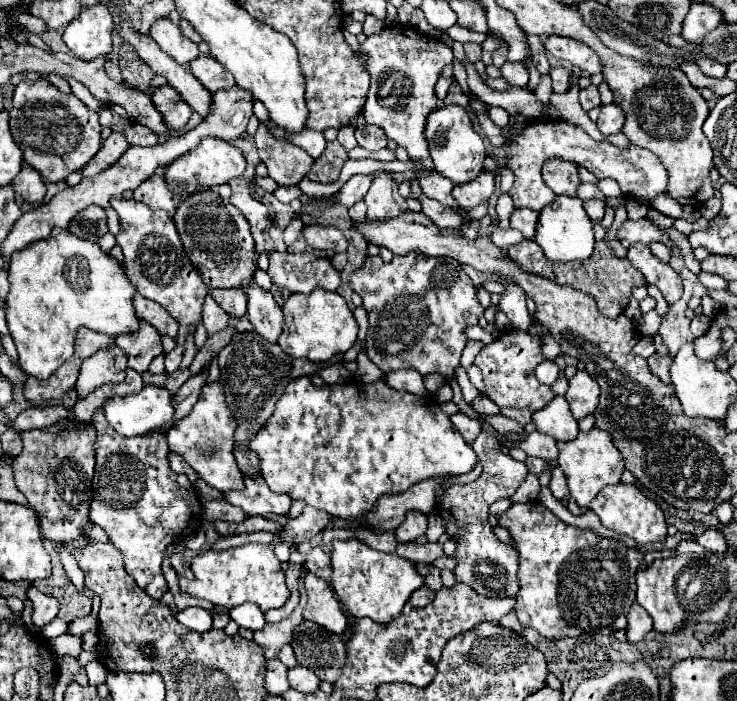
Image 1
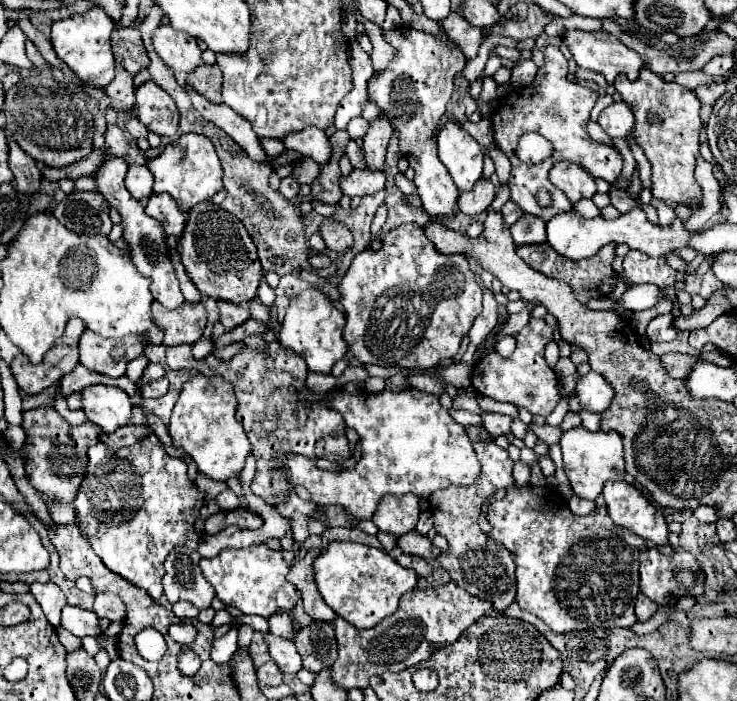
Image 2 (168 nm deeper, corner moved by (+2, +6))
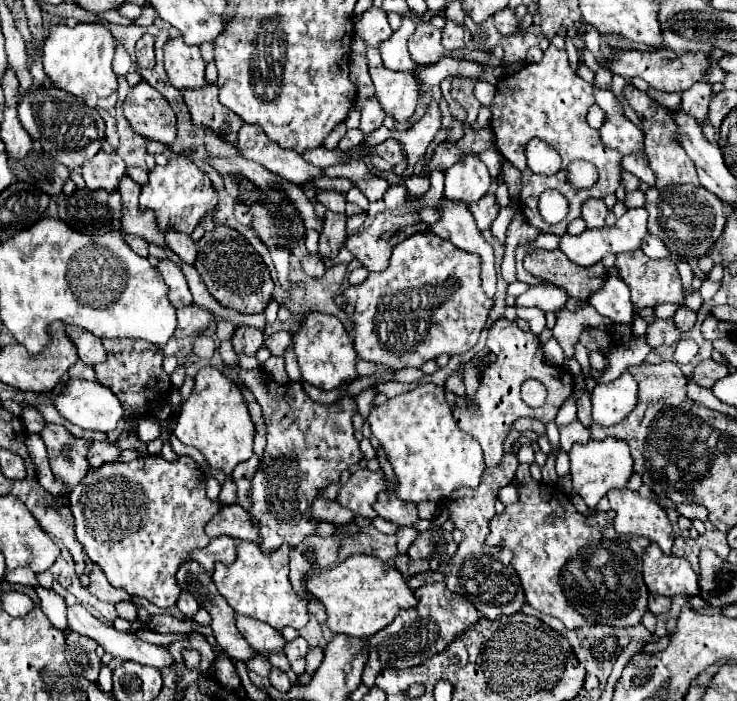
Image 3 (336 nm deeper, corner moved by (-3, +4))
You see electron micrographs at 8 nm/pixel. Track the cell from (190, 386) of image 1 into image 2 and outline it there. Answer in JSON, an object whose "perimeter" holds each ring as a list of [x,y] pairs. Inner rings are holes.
{"perimeter":[[[127,424],[127,426],[121,426],[119,430],[115,430],[113,434],[99,434],[101,442],[105,442],[107,446],[111,446],[113,450],[117,448],[123,448],[123,446],[131,446],[139,440],[143,440],[145,436],[149,436],[153,430],[151,426],[147,424],[141,424],[141,426],[133,426],[133,424]]]}

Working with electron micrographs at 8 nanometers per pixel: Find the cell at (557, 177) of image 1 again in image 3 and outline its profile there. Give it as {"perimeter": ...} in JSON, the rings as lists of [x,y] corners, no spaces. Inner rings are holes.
{"perimeter":[[[588,200],[582,206],[582,218],[586,222],[586,228],[602,228],[604,220],[608,216],[608,208],[602,200]]]}

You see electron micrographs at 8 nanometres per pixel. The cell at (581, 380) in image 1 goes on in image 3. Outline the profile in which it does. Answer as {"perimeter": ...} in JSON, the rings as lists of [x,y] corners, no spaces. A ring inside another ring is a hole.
{"perimeter":[[[630,372],[608,384],[596,384],[592,390],[592,418],[596,424],[618,424],[638,404],[638,386]]]}

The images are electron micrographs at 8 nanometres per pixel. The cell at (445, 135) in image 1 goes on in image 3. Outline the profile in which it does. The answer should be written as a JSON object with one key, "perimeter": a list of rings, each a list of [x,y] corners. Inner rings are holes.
{"perimeter":[[[466,154],[462,162],[444,172],[444,184],[444,196],[448,200],[472,204],[488,192],[492,180],[480,158],[476,154]]]}

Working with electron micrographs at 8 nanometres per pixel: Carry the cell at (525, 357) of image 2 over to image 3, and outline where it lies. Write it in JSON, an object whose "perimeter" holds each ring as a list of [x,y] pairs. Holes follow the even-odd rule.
{"perimeter":[[[506,318],[496,320],[488,329],[486,346],[497,355],[497,360],[482,372],[476,394],[472,398],[466,396],[466,406],[455,404],[452,414],[458,426],[480,442],[486,466],[496,466],[504,456],[504,440],[510,432],[510,426],[522,416],[552,422],[564,400],[572,394],[574,378],[572,374],[562,374],[562,368],[546,364],[538,336],[520,330],[515,321],[510,322]],[[528,378],[534,378],[548,388],[548,402],[542,408],[530,408],[520,398],[520,386]],[[472,406],[476,406],[476,410],[472,410]]]}

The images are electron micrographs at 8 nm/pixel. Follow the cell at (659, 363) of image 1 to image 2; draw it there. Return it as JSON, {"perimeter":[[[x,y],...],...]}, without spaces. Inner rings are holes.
{"perimeter":[[[671,352],[671,354],[663,354],[661,356],[661,364],[665,366],[665,372],[671,376],[671,378],[685,378],[691,364],[695,362],[697,358],[695,356],[689,356],[689,354],[679,354],[679,352]]]}

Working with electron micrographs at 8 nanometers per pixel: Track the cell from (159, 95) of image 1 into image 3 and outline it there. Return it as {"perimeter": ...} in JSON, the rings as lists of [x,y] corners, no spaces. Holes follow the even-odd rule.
{"perimeter":[[[138,82],[124,100],[124,116],[132,130],[146,140],[172,144],[176,138],[176,116],[164,96],[148,82]]]}

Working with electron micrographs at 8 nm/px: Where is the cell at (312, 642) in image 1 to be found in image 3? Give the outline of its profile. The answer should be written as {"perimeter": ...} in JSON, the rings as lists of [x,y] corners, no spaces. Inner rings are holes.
{"perimeter":[[[310,648],[308,650],[308,656],[306,656],[306,674],[314,674],[322,662],[322,656],[324,656],[324,650],[322,648]]]}

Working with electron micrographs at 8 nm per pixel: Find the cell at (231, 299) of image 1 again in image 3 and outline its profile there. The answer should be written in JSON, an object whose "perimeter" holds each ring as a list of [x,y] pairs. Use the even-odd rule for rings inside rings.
{"perimeter":[[[240,326],[236,330],[236,334],[232,336],[232,344],[234,344],[234,350],[238,354],[254,356],[264,346],[264,332],[260,328]]]}

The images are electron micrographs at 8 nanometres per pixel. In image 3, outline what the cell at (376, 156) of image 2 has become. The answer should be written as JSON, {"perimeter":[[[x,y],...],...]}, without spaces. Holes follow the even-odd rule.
{"perimeter":[[[368,46],[368,66],[376,88],[376,96],[386,114],[392,114],[396,122],[408,122],[416,110],[420,86],[412,72],[392,72],[384,68],[380,58],[372,58],[372,48]]]}

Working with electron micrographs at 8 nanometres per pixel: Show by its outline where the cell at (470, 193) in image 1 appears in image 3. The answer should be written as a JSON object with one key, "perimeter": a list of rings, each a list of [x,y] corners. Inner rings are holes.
{"perimeter":[[[486,194],[486,196],[482,196],[482,200],[478,200],[476,204],[468,204],[468,210],[472,212],[472,216],[474,216],[474,220],[476,220],[476,226],[478,226],[480,230],[488,230],[488,228],[492,226],[494,218],[496,218],[498,212],[500,212],[500,206],[498,206],[494,194]]]}

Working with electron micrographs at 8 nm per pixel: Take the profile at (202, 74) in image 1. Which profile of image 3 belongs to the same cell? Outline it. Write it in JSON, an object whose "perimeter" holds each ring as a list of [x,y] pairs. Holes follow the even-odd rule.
{"perimeter":[[[206,84],[198,90],[182,90],[182,98],[190,110],[192,124],[208,126],[228,144],[238,142],[238,130],[244,122],[238,114],[218,102],[218,88],[214,84]]]}

